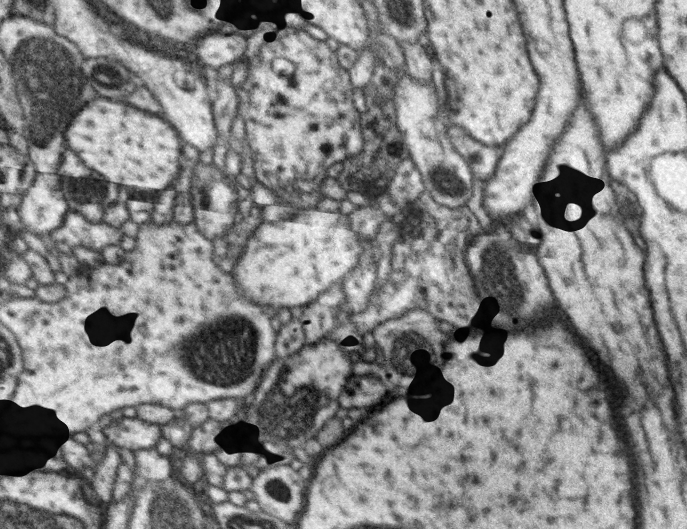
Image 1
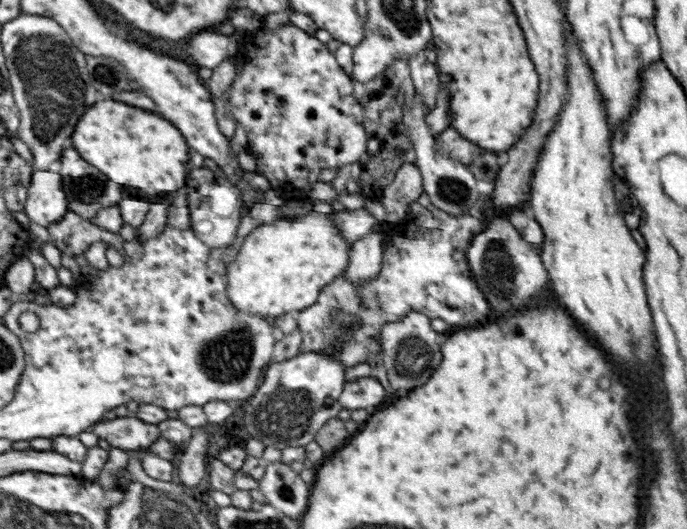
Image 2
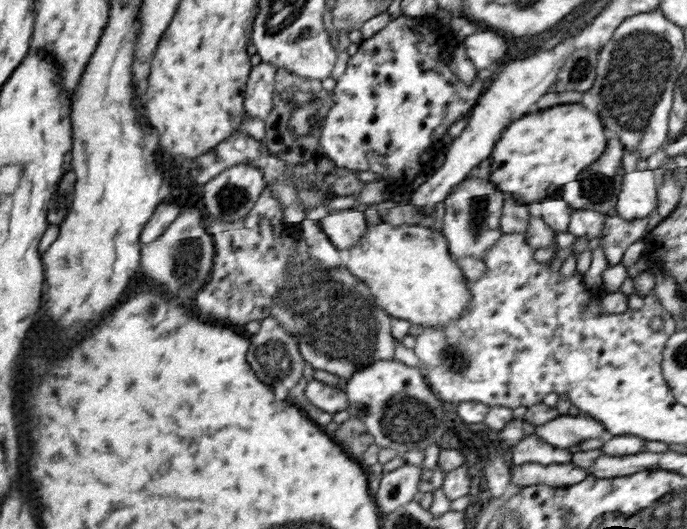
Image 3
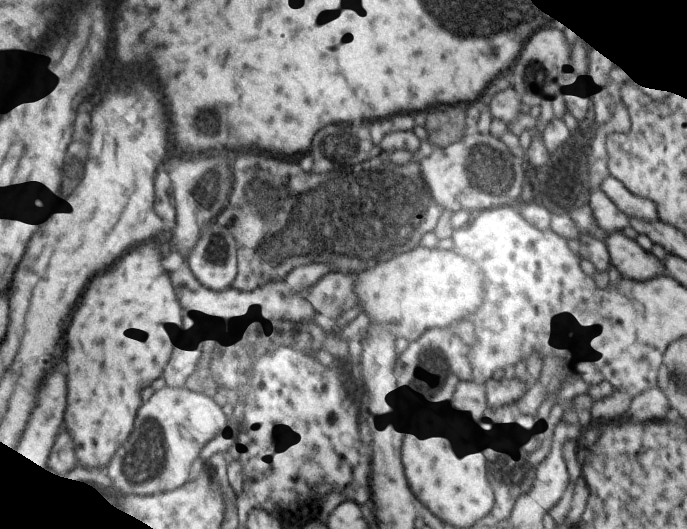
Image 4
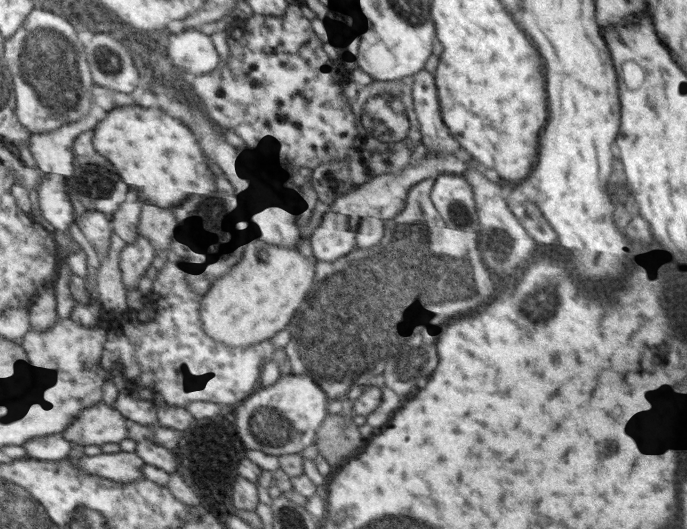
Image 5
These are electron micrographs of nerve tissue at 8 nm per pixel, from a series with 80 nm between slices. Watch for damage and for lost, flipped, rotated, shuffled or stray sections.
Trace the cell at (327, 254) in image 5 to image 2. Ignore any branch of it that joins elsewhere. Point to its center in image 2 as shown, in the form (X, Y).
(355, 224)

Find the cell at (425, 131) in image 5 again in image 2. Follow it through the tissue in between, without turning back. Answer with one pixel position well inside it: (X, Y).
(424, 77)

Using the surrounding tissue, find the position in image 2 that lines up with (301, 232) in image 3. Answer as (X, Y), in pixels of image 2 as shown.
(385, 232)

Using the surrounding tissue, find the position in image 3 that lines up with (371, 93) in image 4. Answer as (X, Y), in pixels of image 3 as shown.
(271, 423)

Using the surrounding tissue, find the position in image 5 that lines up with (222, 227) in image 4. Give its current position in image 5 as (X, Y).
(466, 229)

